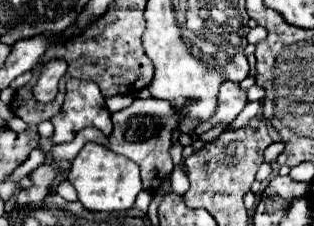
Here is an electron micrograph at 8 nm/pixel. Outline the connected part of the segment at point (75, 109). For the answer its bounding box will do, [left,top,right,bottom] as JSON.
[51,79,111,143]

